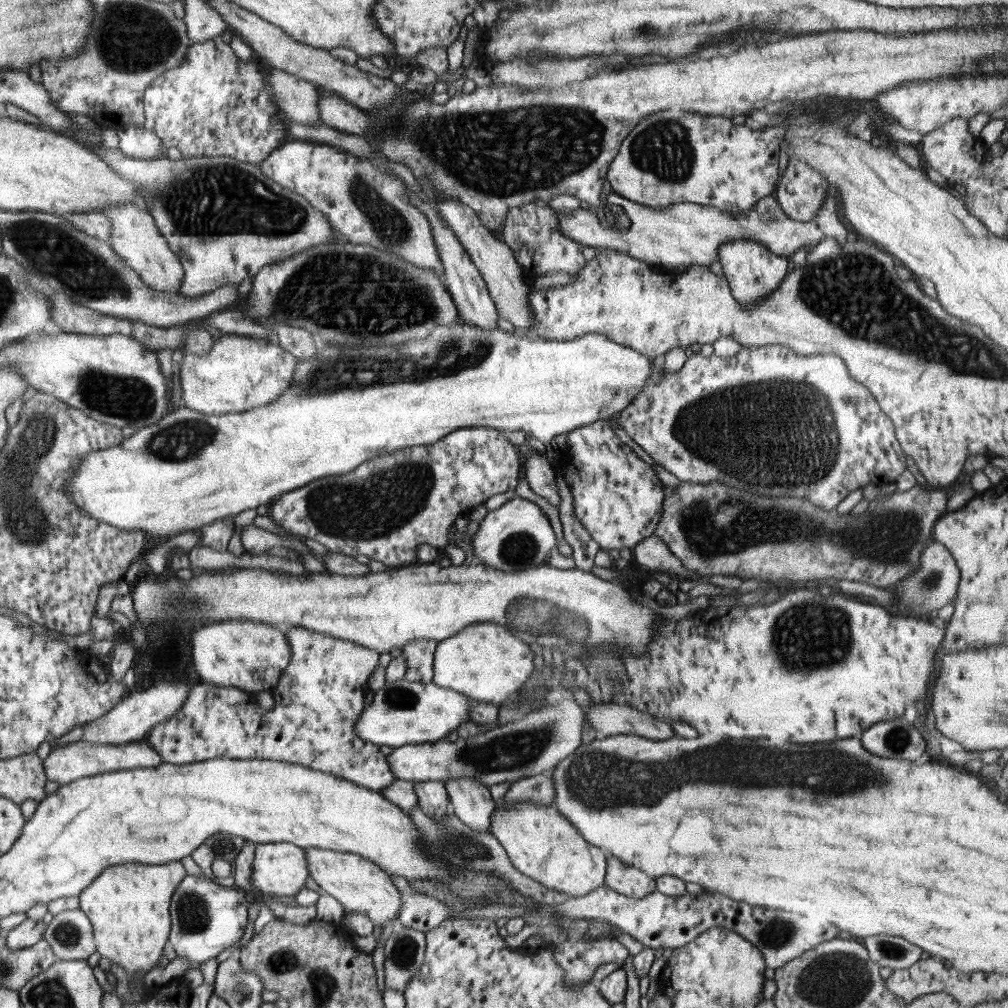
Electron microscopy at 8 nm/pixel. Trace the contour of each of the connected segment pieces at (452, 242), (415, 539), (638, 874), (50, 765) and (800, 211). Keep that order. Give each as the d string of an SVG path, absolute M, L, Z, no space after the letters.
M407 186L406 191L410 204L418 208L418 210L421 210L430 221L434 242L439 259L441 260L441 266L443 267L442 279L444 280L445 288L448 289L448 292L452 295L458 307L460 318L462 318L463 322L466 324L479 326L486 330L497 328L496 322L498 322L499 312L497 311L495 302L490 296L483 276L480 274L477 266L472 262L464 245L457 239L454 231L443 223L439 214L430 204L422 201L422 198L418 197L418 194L408 189Z
M468 427L460 428L452 431L450 434L441 438L438 442L431 445L422 445L409 447L408 449L398 449L391 453L379 455L369 461L363 462L348 474L341 474L334 477L318 478L306 486L284 493L273 501L272 505L272 520L284 527L284 530L293 533L294 535L305 536L320 542L328 548L332 553L342 553L348 556L364 554L371 560L383 562L388 568L402 568L409 564L417 564L417 546L421 544L429 544L436 548L444 548L450 544L451 526L459 514L467 515L474 506L483 504L491 496L514 491L520 480L521 464L521 449L512 444L504 432L488 427Z
M612 855L608 858L605 886L632 899L644 898L657 891L654 877L632 867L627 867L620 859L612 858Z
M75 741L65 743L52 749L43 760L47 780L57 782L60 786L84 777L94 777L102 773L132 769L150 769L162 765L163 759L147 742L134 741L131 743L108 744Z
M790 157L774 196L792 220L810 222L819 213L830 188L827 178L798 157Z

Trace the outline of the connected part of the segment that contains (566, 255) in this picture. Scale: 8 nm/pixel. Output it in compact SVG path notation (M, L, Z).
M532 202L509 208L503 225L503 241L515 252L531 283L553 270L577 273L597 255L597 247L578 244L560 232L557 212L550 206L539 207Z

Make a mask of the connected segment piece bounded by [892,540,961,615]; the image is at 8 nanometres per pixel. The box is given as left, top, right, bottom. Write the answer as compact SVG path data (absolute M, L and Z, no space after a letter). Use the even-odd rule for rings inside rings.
M935 540L921 552L917 569L898 582L892 591L894 596L898 597L901 608L906 606L906 608L921 610L922 614L930 612L936 615L940 608L944 608L946 604L955 600L960 579L961 572L954 557L941 542Z

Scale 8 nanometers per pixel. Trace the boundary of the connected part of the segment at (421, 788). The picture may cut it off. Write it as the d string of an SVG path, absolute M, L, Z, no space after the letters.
M416 781L413 785L418 797L418 806L430 818L436 819L436 822L438 822L438 819L441 819L450 811L451 807L445 783Z

